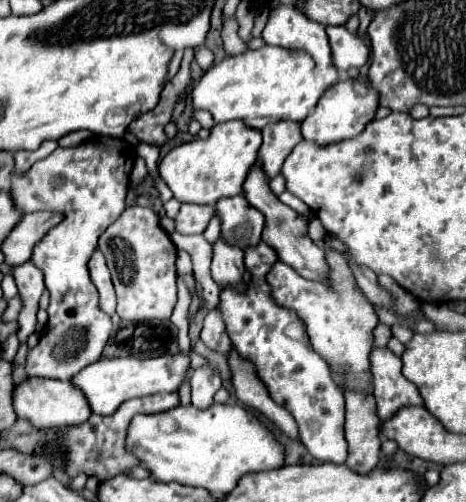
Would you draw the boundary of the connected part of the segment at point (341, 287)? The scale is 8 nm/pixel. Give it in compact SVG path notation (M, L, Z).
M327 243L323 247L331 267L331 281L333 281L331 287L319 281L303 279L293 267L281 261L277 261L267 273L267 283L271 285L273 299L283 307L293 309L305 321L311 345L321 357L327 359L337 385L343 391L345 389L371 391L373 379L369 373L369 351L373 347L373 329L379 323L379 319L371 303L359 291L351 275L351 269L341 257L341 253L331 249Z

